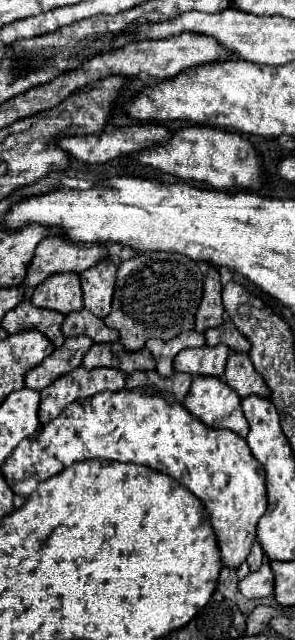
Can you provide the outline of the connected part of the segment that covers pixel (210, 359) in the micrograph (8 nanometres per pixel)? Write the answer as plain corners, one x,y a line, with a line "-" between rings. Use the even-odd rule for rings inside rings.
215,345
215,347
199,347
199,349
187,349
181,351
175,357
175,371
189,373
193,377
199,375
213,375
213,377
223,377
225,373
225,361
229,357
229,347
225,345

